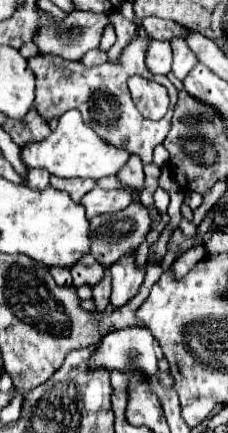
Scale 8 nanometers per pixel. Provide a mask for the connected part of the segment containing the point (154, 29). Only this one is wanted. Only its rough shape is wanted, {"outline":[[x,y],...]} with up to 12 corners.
{"outline":[[143,18],[153,40],[183,36],[185,28],[163,18]]}

